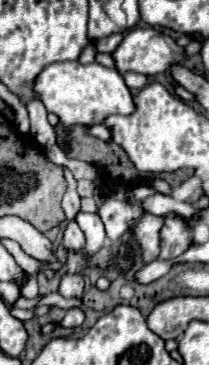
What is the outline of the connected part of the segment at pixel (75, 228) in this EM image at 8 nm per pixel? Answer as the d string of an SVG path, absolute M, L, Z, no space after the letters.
M72 220L68 226L66 226L66 230L64 230L64 234L62 234L62 244L66 246L66 248L70 248L70 250L82 250L84 248L84 232L80 230L80 226L76 224L76 220Z

